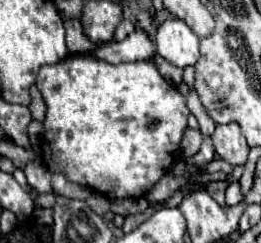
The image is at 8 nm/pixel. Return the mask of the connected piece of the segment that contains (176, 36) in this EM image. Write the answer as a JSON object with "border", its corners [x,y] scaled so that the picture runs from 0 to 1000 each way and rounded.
{"border":[[[640,78],[594,128],[609,226],[678,267],[747,267],[762,243],[762,152],[693,78]]]}

